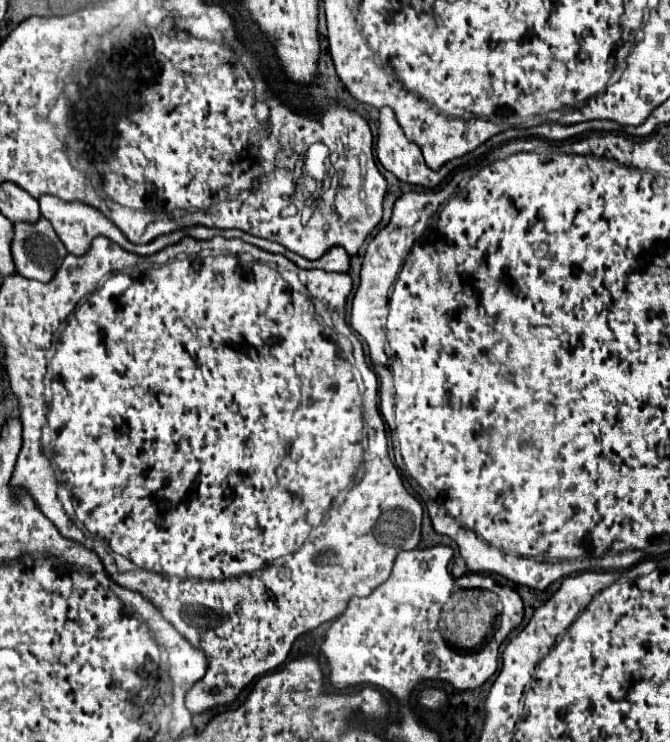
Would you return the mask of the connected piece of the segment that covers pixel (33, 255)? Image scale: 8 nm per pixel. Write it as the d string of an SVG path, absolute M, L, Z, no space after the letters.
M44 216L38 218L38 224L14 224L10 250L16 272L40 282L48 282L68 254Z

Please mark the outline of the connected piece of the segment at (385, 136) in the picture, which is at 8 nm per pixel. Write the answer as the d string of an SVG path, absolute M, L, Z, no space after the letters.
M382 108L382 110L380 110L380 120L378 120L378 122L380 122L380 126L378 126L378 144L376 144L378 148L376 148L376 156L378 156L380 164L382 164L388 172L392 172L398 180L402 180L402 182L406 182L406 184L412 184L412 186L422 186L422 188L432 190L432 188L438 188L438 186L444 182L444 178L446 178L452 170L456 170L456 166L460 166L460 160L454 160L454 162L446 164L444 168L440 168L438 172L426 168L426 162L424 162L424 158L422 158L422 152L420 152L412 142L406 140L404 132L402 132L402 128L398 126L398 122L396 122L396 118L394 118L394 112L392 112L390 108Z

